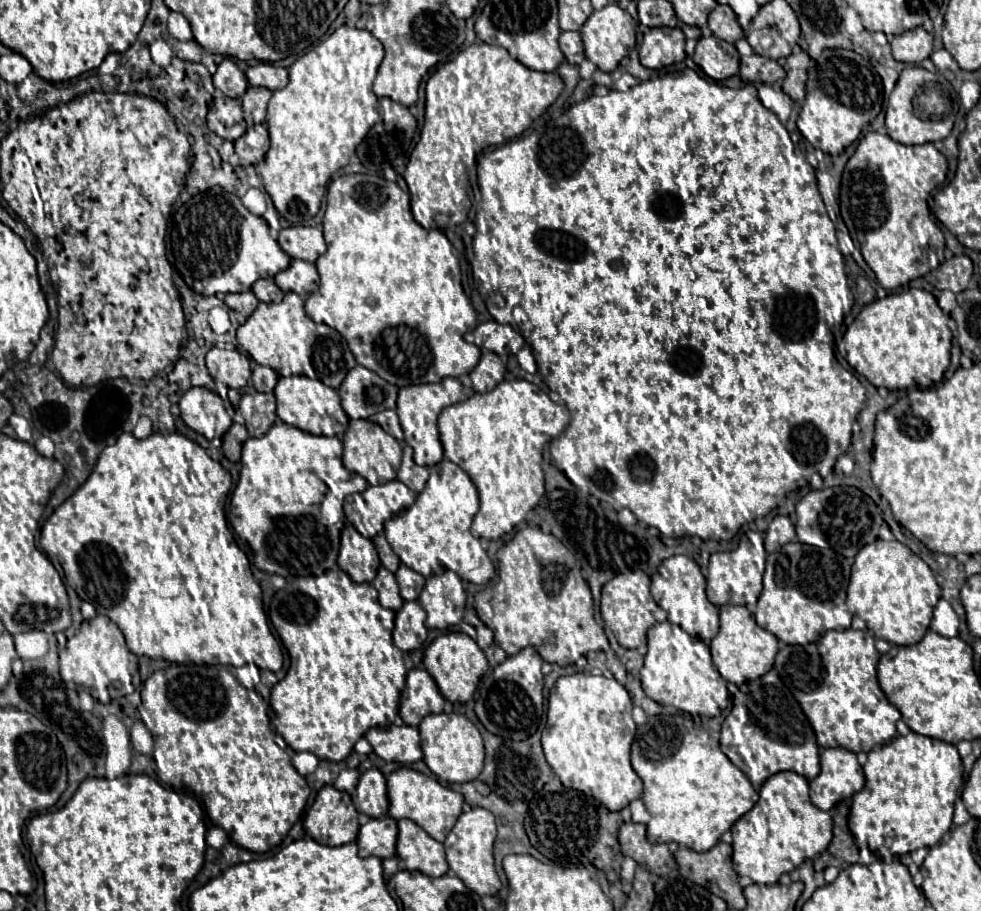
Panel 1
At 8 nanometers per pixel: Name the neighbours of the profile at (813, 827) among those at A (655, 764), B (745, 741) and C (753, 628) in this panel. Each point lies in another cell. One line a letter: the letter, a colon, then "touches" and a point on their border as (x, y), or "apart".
A: touches (746, 812)
B: touches (768, 778)
C: apart

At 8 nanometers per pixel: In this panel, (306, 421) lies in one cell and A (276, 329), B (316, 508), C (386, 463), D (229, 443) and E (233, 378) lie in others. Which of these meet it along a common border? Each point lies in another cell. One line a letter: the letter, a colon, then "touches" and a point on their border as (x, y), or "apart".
A: touches (311, 378)
B: touches (307, 431)
C: touches (346, 428)
D: apart
E: apart

